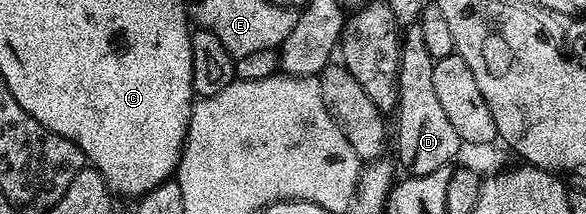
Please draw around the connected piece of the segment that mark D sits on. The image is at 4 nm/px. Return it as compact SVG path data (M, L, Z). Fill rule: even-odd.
M417 23L405 30L402 42L397 46L400 51L400 67L398 68L398 161L399 166L407 165L413 176L432 175L432 171L450 165L457 155L458 148L464 142L456 135L452 123L448 123L448 115L444 115L444 107L440 107L440 99L436 99L436 90L432 84L432 67L435 59L428 55L428 47L424 47L424 34Z

